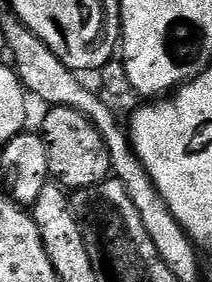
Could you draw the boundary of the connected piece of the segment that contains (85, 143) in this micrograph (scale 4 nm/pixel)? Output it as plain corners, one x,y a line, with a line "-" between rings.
52,106
47,111
42,135
50,154
50,170
55,183
65,190
75,190
89,188
109,179
112,171
110,154
106,150
102,134
98,134
96,127
81,112
73,108

